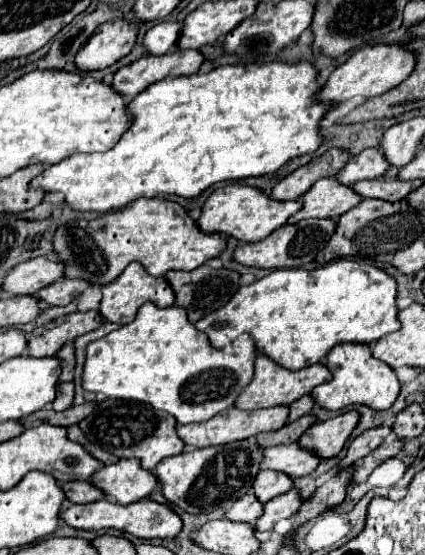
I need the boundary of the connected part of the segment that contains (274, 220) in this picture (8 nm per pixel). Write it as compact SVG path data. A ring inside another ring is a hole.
M228 183L220 189L216 189L204 203L200 217L196 219L196 225L204 233L220 233L224 237L234 237L244 243L254 243L264 237L268 237L274 229L284 225L288 217L300 211L300 201L272 201L270 197L262 195L262 191L238 183Z

